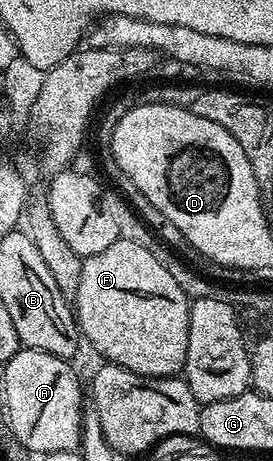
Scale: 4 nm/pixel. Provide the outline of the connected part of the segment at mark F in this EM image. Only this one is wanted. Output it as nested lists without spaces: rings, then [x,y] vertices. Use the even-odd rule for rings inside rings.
[[[119,239],[112,243],[112,247],[104,247],[104,251],[100,251],[96,255],[92,255],[83,260],[82,270],[80,271],[80,287],[78,288],[76,298],[78,328],[81,336],[85,340],[87,337],[90,340],[91,347],[102,356],[102,359],[109,362],[109,364],[124,367],[128,371],[140,374],[141,377],[172,377],[181,374],[186,364],[190,302],[191,298],[187,297],[184,291],[180,291],[180,283],[176,283],[176,279],[172,279],[170,272],[158,262],[156,255],[152,255],[152,251],[148,251],[148,247],[144,247],[141,243],[132,243],[131,241]]]

